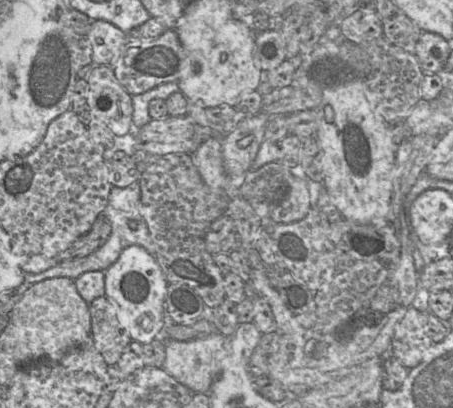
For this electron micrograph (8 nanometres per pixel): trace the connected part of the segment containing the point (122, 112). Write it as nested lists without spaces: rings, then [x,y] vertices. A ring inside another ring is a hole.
[[[94,64],[89,78],[88,105],[93,118],[104,123],[114,135],[124,136],[132,132],[132,95],[118,82],[110,66]]]

